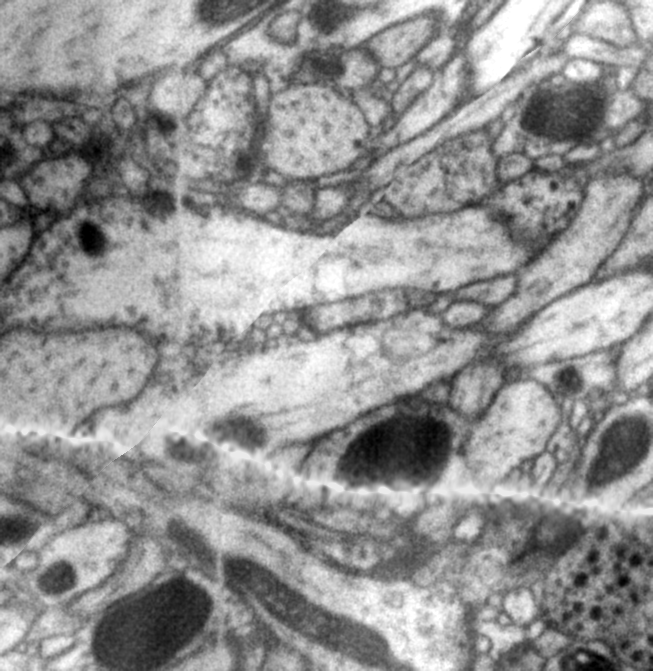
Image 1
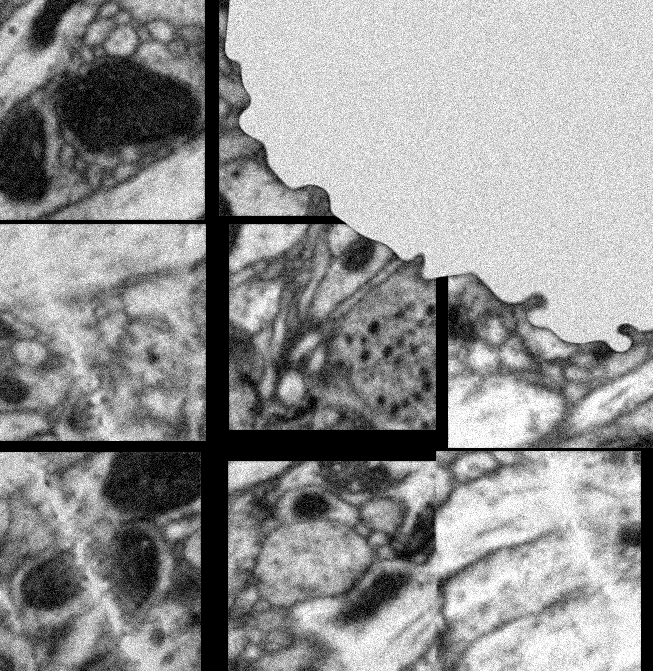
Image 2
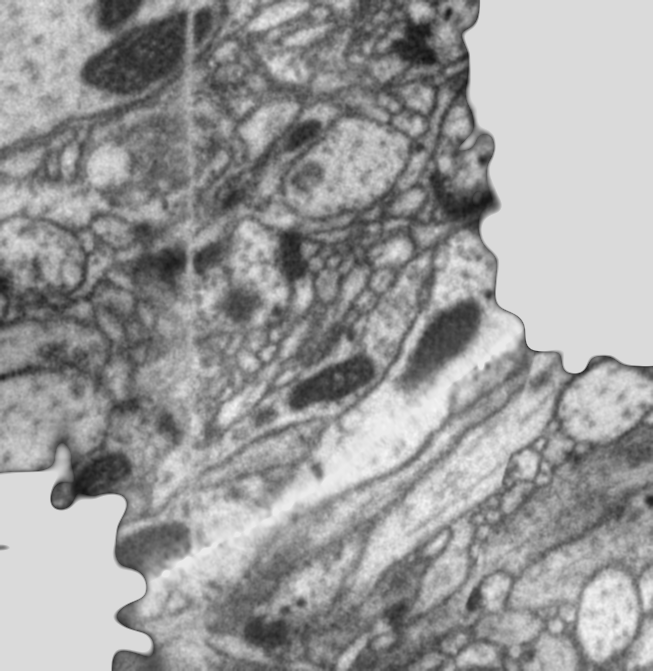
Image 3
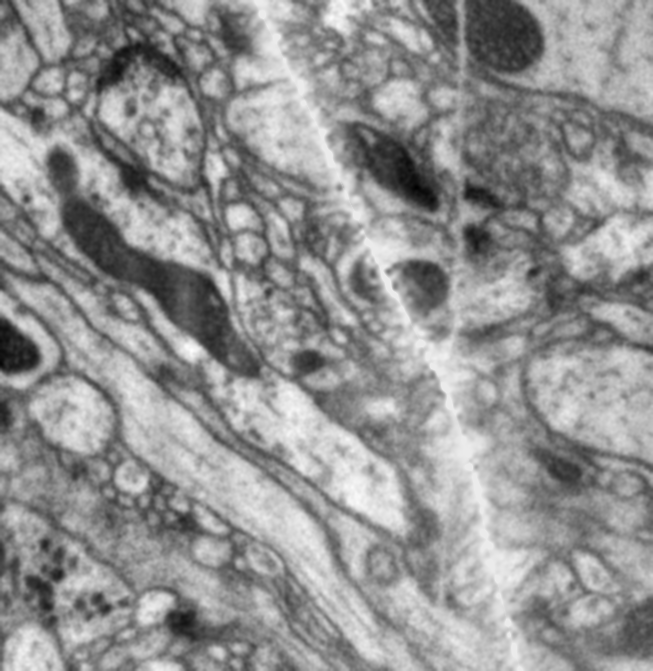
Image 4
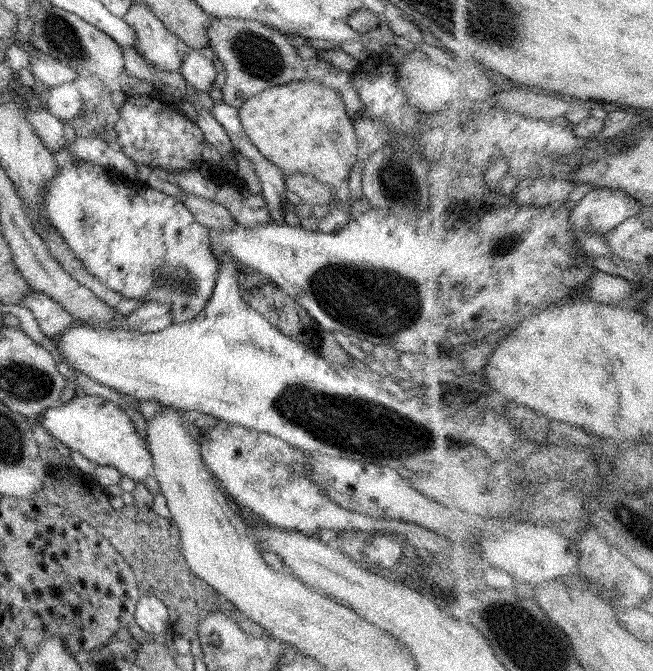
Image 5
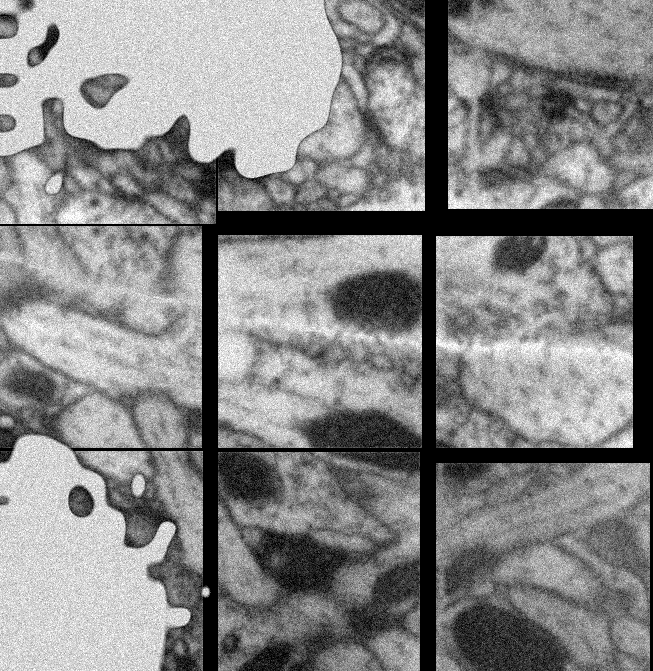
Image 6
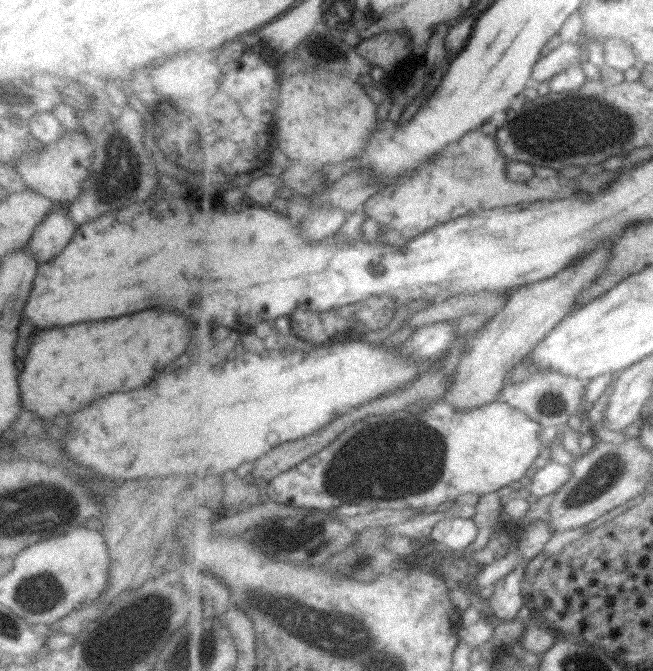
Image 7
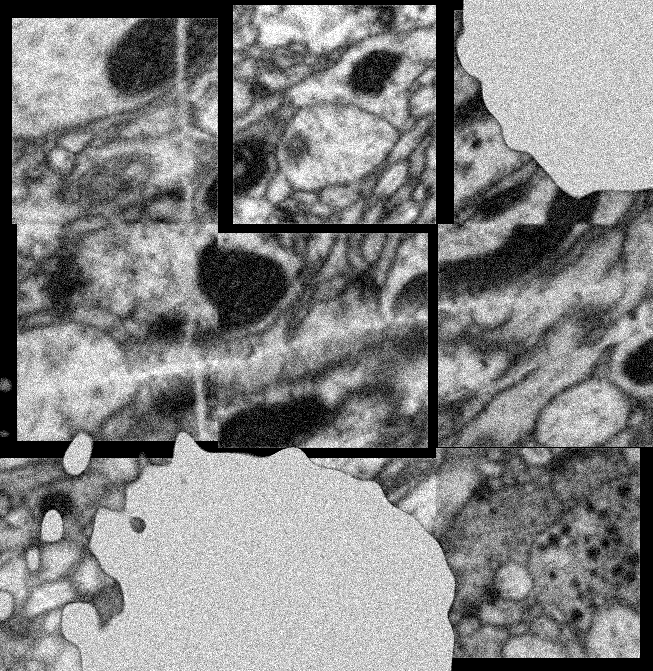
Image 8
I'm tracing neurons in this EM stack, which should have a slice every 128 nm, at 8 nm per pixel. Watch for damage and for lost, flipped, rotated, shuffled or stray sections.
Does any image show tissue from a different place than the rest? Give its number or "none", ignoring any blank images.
none

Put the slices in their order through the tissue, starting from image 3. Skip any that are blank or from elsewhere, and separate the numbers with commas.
3, 4, 8, 5, 6, 1, 7, 2

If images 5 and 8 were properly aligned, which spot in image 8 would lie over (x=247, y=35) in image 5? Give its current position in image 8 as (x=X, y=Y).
(x=384, y=55)

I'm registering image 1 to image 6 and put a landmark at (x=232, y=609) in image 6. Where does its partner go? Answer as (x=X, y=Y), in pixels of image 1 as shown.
(x=415, y=597)

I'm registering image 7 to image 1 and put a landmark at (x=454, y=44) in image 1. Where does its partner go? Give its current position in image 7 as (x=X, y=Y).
(x=467, y=38)

